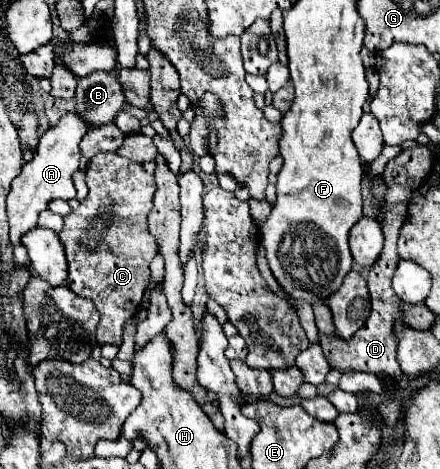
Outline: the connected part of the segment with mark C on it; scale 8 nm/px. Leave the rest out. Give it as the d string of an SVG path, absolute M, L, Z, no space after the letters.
M98 153L88 163L86 185L90 189L88 197L80 201L78 209L64 215L64 229L60 231L60 241L66 249L66 259L68 259L68 287L76 295L90 299L96 305L100 313L96 341L100 345L104 343L120 345L122 329L128 323L128 319L138 311L138 305L144 297L144 289L150 277L148 265L158 251L156 239L148 231L148 213L152 209L156 183L154 177L146 173L146 169L140 163L124 159L118 153Z

